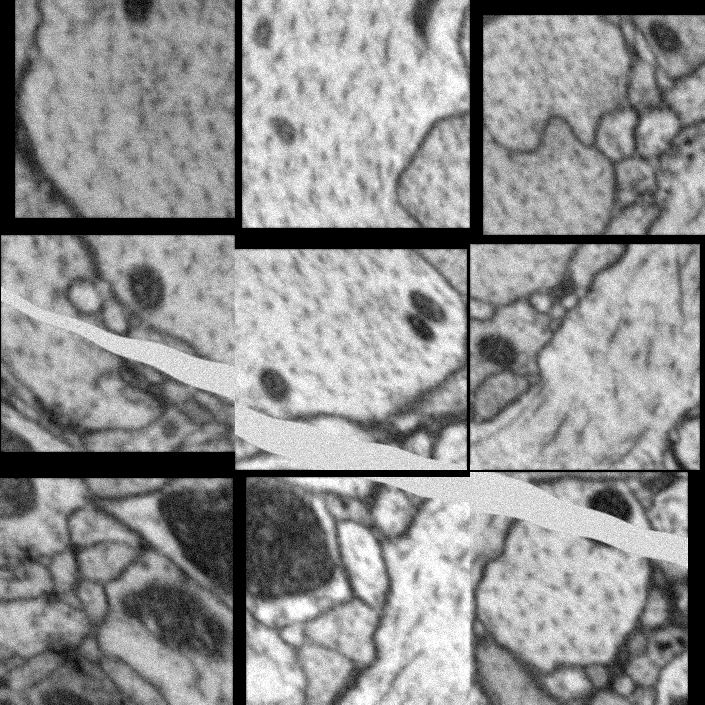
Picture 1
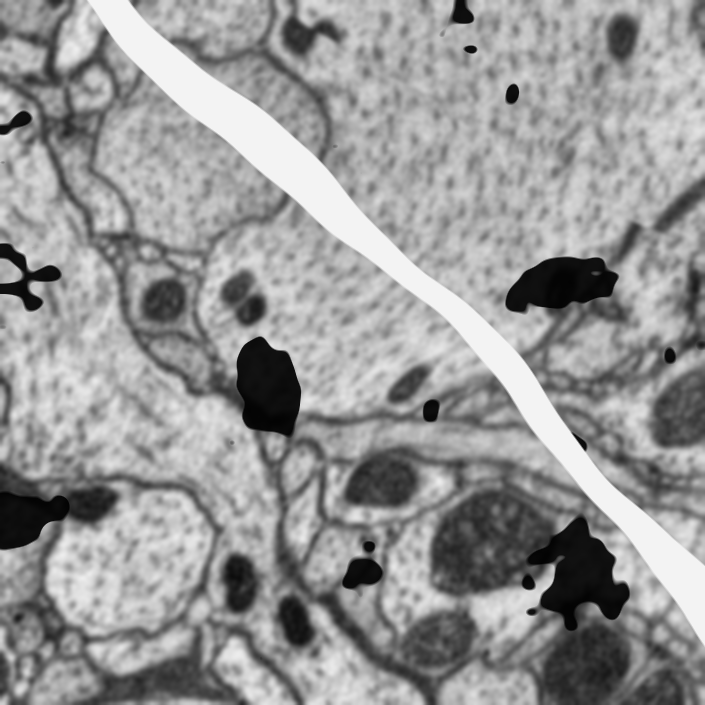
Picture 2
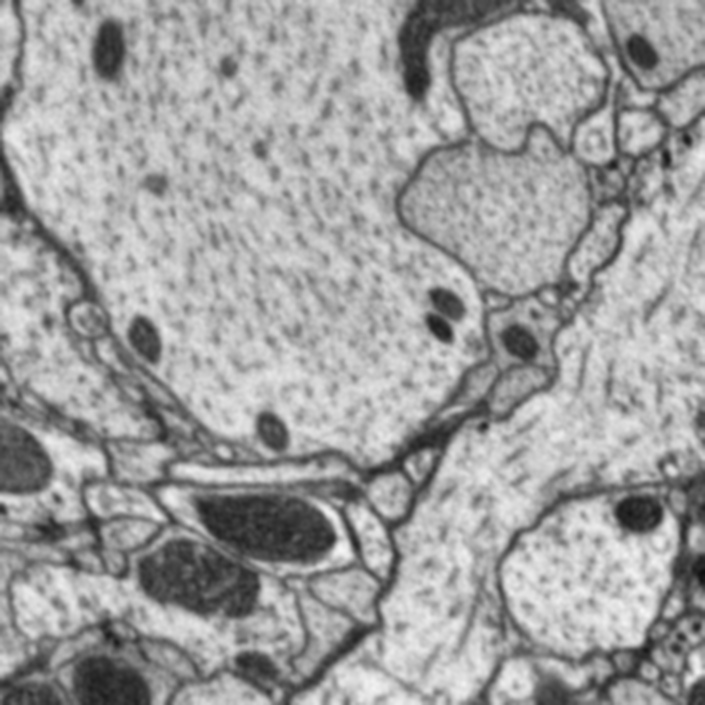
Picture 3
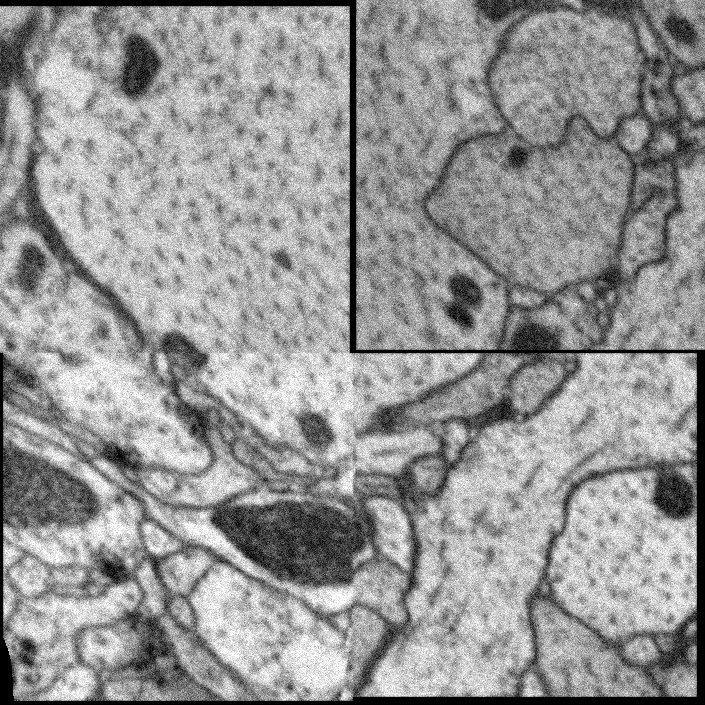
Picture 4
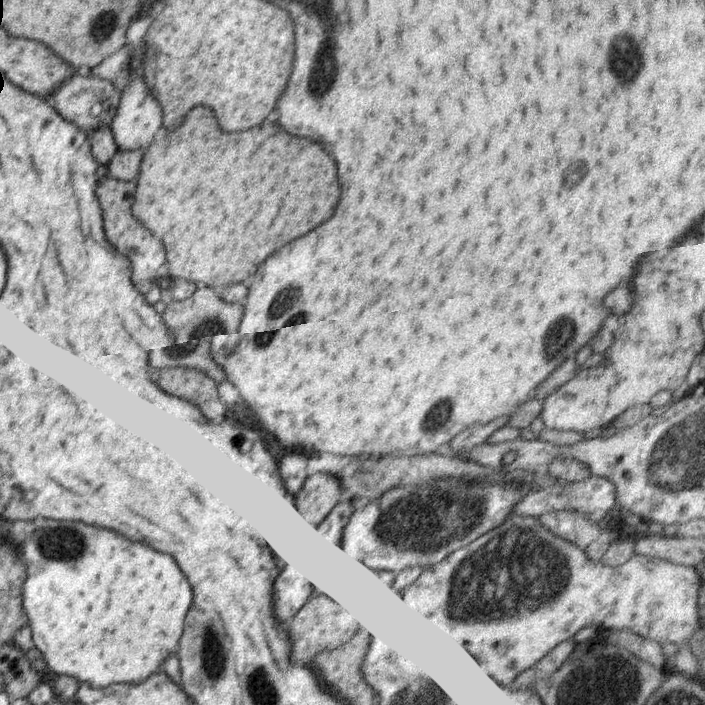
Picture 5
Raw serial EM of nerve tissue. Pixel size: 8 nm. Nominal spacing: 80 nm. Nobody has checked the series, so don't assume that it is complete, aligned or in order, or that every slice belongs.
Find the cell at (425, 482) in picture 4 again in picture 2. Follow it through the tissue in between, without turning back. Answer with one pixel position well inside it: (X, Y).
(300, 461)

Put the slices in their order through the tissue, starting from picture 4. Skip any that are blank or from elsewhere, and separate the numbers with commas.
4, 1, 3, 5, 2

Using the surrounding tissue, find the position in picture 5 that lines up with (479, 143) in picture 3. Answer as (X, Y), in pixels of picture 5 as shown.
(257, 125)

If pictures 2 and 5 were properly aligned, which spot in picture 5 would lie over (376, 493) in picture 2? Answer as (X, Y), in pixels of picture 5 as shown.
(401, 535)

